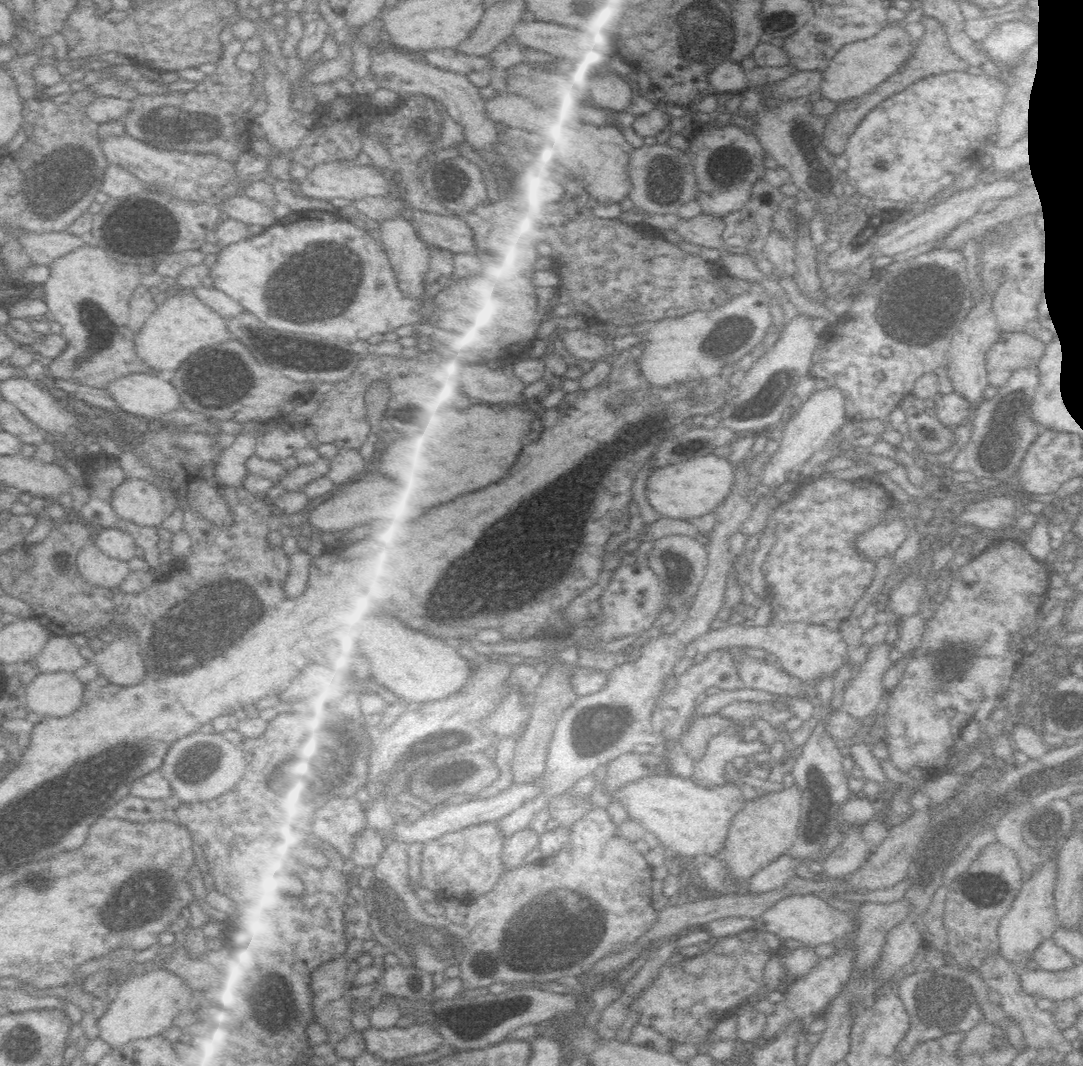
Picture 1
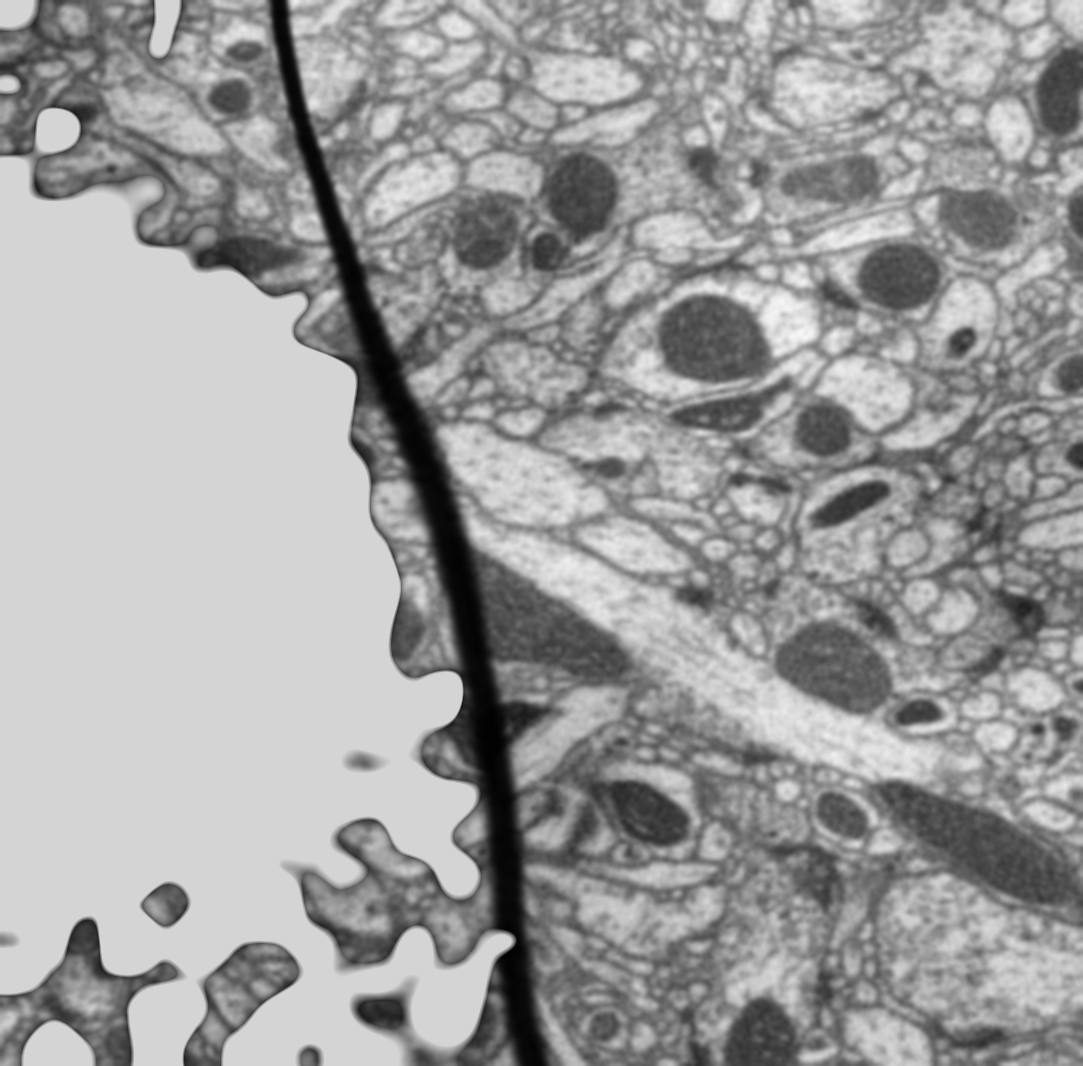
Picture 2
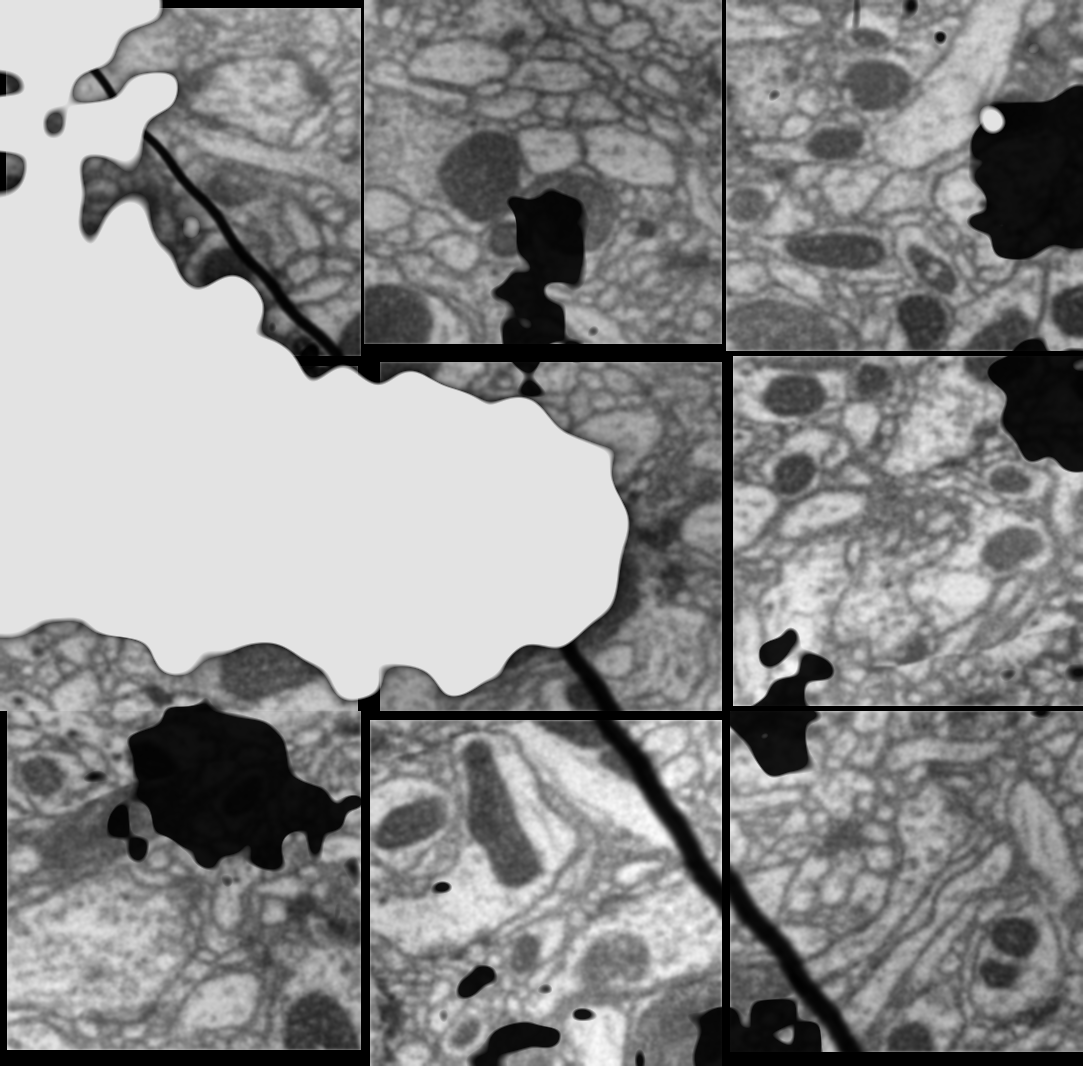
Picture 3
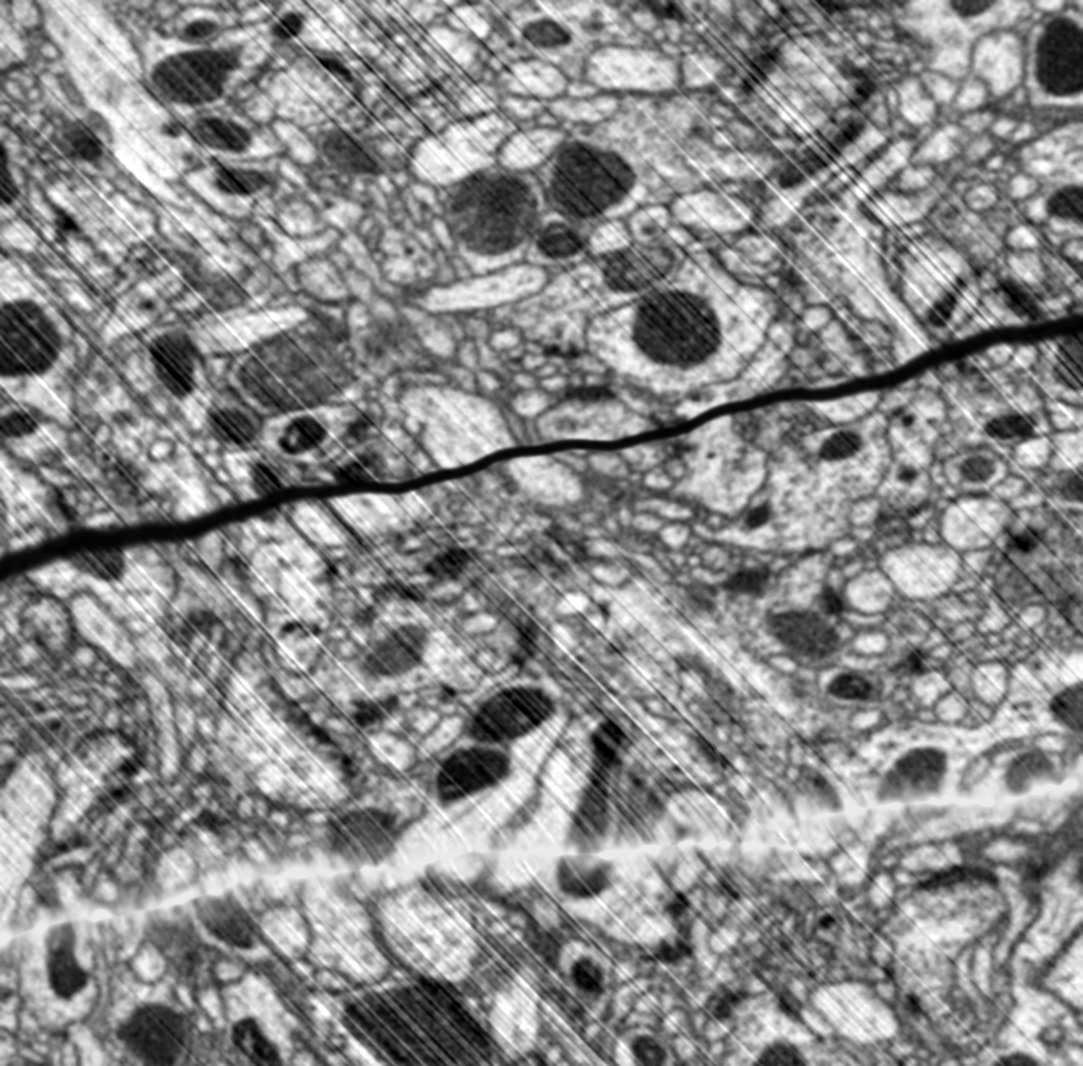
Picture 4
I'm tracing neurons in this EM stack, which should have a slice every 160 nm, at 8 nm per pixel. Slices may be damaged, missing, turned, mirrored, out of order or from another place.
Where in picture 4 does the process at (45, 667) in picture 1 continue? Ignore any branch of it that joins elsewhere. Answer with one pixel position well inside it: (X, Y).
(929, 687)

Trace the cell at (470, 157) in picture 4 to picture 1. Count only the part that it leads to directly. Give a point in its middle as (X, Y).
(597, 157)

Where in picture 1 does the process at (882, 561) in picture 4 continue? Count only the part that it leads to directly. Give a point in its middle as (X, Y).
(101, 572)

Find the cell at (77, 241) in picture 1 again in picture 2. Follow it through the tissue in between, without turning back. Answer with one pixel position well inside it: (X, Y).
(1045, 262)

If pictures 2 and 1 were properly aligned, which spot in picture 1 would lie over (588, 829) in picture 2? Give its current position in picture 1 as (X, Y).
(438, 788)

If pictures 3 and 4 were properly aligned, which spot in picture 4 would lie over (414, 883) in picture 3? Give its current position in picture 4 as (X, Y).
(696, 886)

